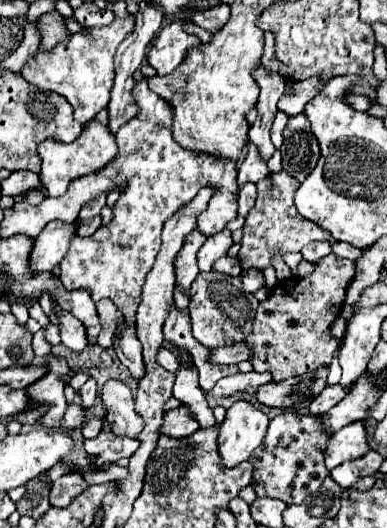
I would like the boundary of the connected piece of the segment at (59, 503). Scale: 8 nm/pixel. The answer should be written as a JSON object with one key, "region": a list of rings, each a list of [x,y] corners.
{"region":[[[69,472],[69,474],[61,476],[51,486],[51,494],[49,494],[51,506],[57,506],[57,508],[69,506],[73,502],[73,498],[77,498],[81,494],[81,490],[85,490],[87,486],[89,486],[87,480],[79,472]]]}

